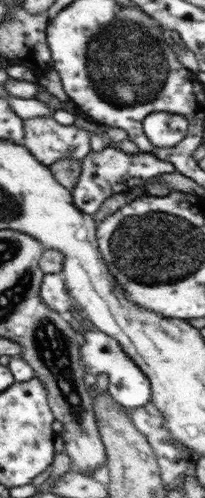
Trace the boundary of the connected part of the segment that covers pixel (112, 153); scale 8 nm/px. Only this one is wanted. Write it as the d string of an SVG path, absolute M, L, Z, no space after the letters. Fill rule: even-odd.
M109 146L98 152L91 150L81 160L81 167L82 172L71 193L75 205L89 215L93 215L109 196L125 193L137 186L144 185L153 176L175 171L172 163L160 160L152 152L140 151L135 155L130 155L119 148Z

